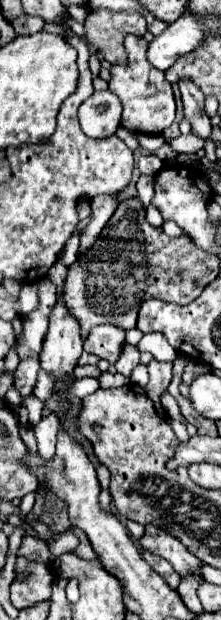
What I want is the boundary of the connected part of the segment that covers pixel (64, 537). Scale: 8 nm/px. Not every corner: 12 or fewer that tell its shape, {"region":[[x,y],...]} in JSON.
{"region":[[70,532],[48,542],[54,556],[72,552],[78,538]]}

